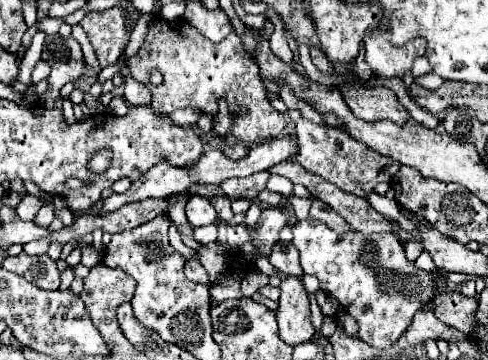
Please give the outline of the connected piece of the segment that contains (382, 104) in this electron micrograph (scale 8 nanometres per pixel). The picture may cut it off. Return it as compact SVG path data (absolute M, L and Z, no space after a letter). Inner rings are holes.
M345 84L339 86L339 92L345 104L351 108L351 112L361 120L367 122L391 120L403 126L409 118L407 110L399 104L397 96L389 88L381 88L381 86L363 88L359 84Z

